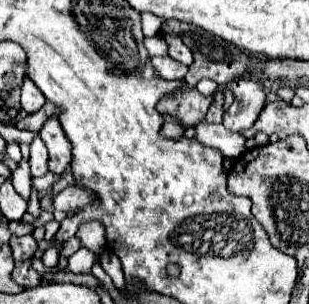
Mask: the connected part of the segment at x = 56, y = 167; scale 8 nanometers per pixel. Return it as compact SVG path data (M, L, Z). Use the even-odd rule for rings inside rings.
M54 117L46 119L46 123L38 131L38 135L48 147L48 153L50 153L48 167L50 167L50 171L62 173L64 169L68 169L68 165L72 161L72 145L70 145L60 121L54 119Z

